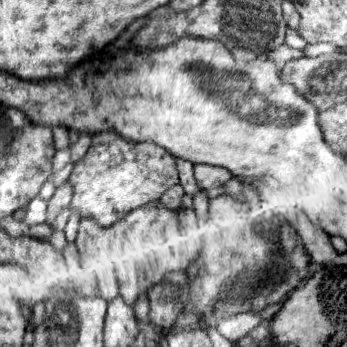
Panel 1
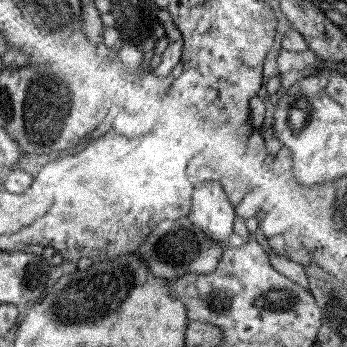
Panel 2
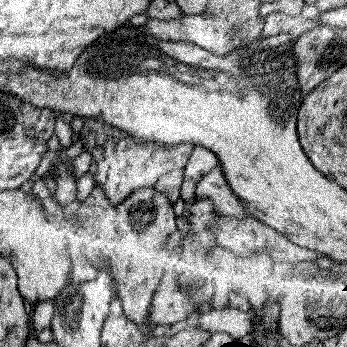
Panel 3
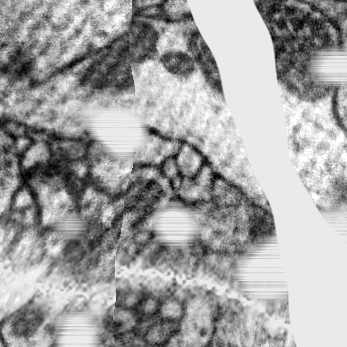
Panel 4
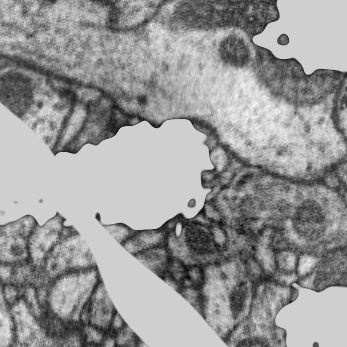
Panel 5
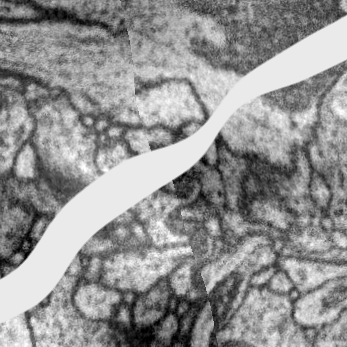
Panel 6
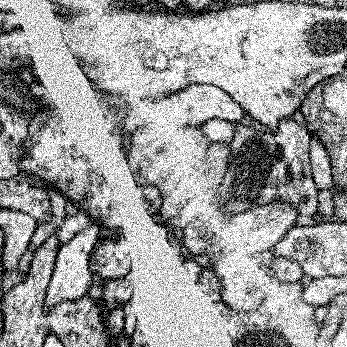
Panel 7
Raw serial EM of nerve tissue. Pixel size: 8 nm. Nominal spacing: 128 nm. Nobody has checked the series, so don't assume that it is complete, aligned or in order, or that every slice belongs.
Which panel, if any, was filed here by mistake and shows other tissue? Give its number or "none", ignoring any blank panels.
2

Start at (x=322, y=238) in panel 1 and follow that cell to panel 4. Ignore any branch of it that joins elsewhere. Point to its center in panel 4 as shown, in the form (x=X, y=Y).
(x=200, y=189)

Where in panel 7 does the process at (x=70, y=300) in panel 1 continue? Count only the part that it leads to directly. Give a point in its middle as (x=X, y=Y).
(x=71, y=279)

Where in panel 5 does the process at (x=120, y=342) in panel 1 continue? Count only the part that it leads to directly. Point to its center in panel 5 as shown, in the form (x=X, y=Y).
(x=100, y=311)

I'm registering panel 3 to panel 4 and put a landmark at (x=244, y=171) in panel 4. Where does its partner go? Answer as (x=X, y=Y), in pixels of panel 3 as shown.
(x=249, y=180)

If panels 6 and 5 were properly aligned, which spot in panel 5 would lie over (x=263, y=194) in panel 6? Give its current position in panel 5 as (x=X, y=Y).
(x=263, y=179)

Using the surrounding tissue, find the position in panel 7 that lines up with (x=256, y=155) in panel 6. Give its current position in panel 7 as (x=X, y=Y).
(x=270, y=139)

